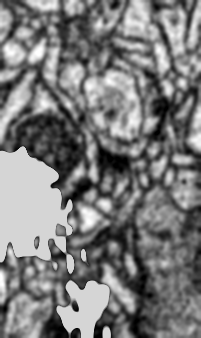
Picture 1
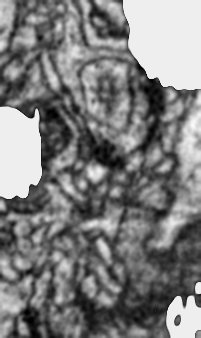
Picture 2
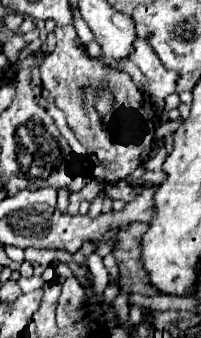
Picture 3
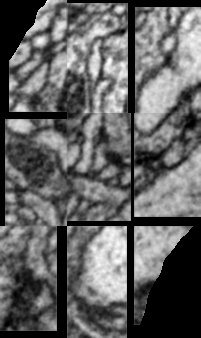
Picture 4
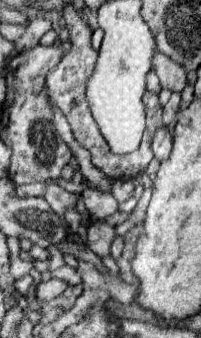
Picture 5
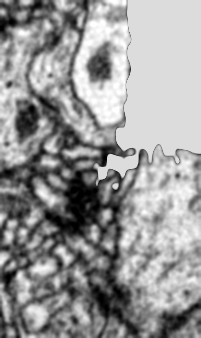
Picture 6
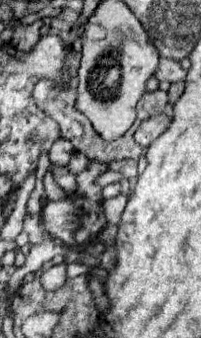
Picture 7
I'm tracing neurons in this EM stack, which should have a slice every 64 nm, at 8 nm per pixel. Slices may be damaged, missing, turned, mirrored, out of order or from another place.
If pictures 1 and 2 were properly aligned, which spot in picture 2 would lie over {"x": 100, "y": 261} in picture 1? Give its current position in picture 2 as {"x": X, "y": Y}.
{"x": 85, "y": 247}

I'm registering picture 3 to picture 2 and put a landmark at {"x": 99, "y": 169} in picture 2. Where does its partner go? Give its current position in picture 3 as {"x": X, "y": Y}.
{"x": 97, "y": 187}

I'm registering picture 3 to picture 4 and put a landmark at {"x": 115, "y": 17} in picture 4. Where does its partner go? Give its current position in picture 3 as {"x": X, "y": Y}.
{"x": 39, "y": 51}

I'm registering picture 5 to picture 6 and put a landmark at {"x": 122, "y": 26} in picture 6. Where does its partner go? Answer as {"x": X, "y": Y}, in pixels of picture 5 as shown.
{"x": 141, "y": 53}

